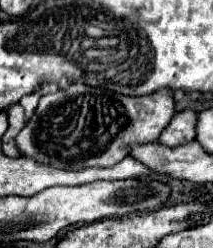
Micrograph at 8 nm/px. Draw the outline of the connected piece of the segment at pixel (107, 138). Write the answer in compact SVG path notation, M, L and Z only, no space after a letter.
M73 82L67 90L57 90L41 98L35 116L17 136L17 146L21 154L37 162L49 164L53 168L63 170L83 170L91 166L107 168L121 162L125 148L133 142L147 144L159 140L163 146L175 148L195 140L197 112L187 108L175 116L173 114L175 114L175 100L173 90L169 88L157 90L147 96L131 98L109 90L93 88L81 82Z

